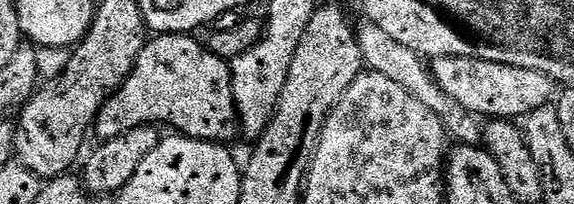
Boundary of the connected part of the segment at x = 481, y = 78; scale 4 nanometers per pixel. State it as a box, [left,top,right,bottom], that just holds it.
[431,57,557,120]

